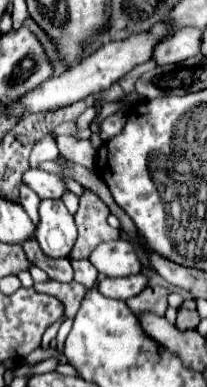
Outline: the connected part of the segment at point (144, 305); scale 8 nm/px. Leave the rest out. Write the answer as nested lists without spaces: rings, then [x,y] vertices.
[[[152,285],[152,287],[146,287],[140,295],[130,297],[126,303],[128,303],[128,307],[132,309],[134,315],[140,315],[144,311],[164,315],[164,311],[168,307],[168,295],[170,295],[170,291],[166,287]]]

